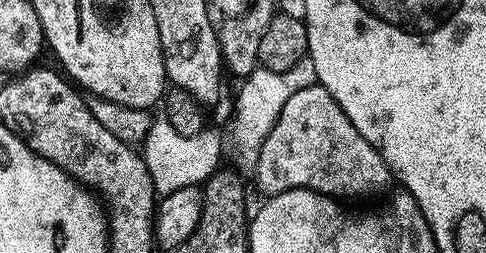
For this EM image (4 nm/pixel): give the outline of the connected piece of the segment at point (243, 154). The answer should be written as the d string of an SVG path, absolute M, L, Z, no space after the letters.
M309 57L301 59L297 67L284 69L282 75L269 74L259 65L251 75L241 80L242 88L238 91L238 101L234 105L234 124L230 127L230 135L234 138L235 149L238 150L237 166L243 172L253 172L257 168L260 149L268 133L272 133L272 127L280 117L280 109L284 109L288 97L300 93L300 89L308 89L314 82L314 66Z

